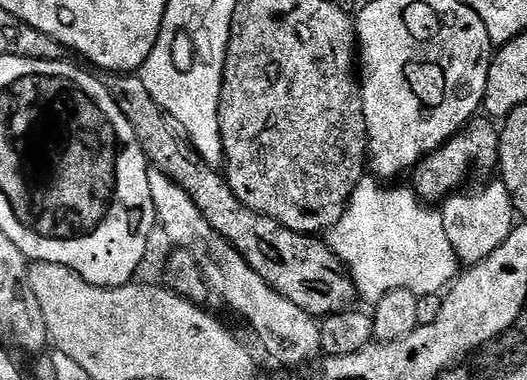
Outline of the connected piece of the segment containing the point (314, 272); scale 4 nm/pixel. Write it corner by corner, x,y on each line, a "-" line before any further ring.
110,73
103,78
103,83
106,91
110,91
114,103
118,103
118,111
122,111
122,115
126,115
126,123
130,123
131,129
134,130
134,135
146,155
149,166
162,171
170,179
174,179
174,183
178,183
178,187
185,189
190,195
190,199
194,199
198,211
202,211
202,215
206,215
206,221
210,223
210,227
214,227
214,231
218,231
226,238
239,251
242,259
246,259
250,263
250,267
254,267
254,271
258,271
258,275
262,275
262,279
266,279
266,283
270,283
270,287
274,291
278,291
278,295
282,295
282,299
290,299
290,303
302,307
302,311
306,311
317,319
323,319
335,313
347,313
355,306
352,304
357,304
356,285
348,274
348,268
340,262
338,255
334,255
327,240
316,235
290,231
290,227
282,227
282,223
261,213
250,211
250,207
243,205
234,195
234,191
230,191
225,174
221,170
219,173
216,170
219,168
213,167
205,161
193,149
192,142
185,138
183,132
174,128
173,122
164,109
158,107
158,103
154,103
154,95
150,95
150,91
146,91
146,83
142,83
140,76
136,73

